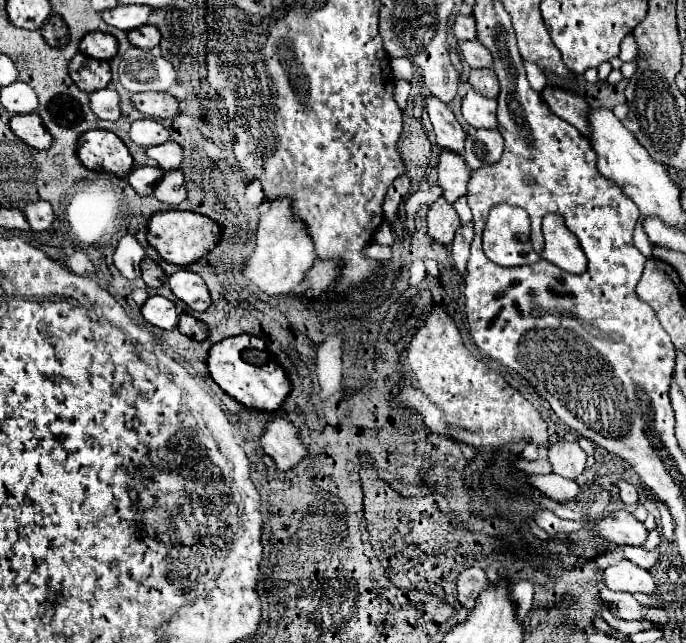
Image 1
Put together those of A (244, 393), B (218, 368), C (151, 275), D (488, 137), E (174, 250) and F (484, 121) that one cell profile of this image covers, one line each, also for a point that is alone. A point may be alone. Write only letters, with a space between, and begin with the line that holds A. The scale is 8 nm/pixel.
A B
C
D
E
F

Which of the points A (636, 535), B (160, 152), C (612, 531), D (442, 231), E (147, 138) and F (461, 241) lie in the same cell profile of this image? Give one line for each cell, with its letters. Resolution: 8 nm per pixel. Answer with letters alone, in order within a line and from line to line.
A C
B
D
E
F

